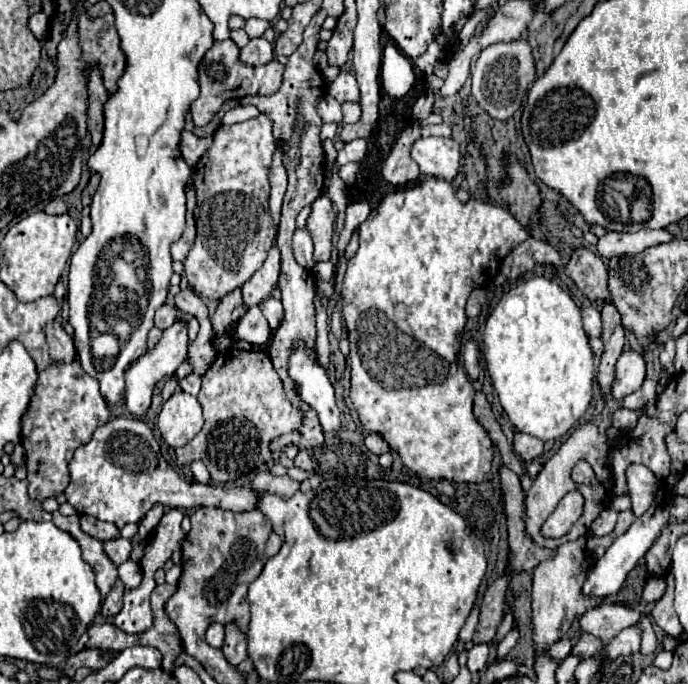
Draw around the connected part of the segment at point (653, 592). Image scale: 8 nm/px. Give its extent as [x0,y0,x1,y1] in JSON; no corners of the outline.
[642,578,666,602]

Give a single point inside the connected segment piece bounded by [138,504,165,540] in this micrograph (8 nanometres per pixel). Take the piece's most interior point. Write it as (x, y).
(151, 520)

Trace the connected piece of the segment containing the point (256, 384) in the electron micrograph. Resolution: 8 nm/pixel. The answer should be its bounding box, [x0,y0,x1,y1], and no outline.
[176,350,304,484]

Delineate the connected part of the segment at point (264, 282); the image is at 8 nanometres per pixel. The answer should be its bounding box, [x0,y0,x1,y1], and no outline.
[242,246,280,310]

